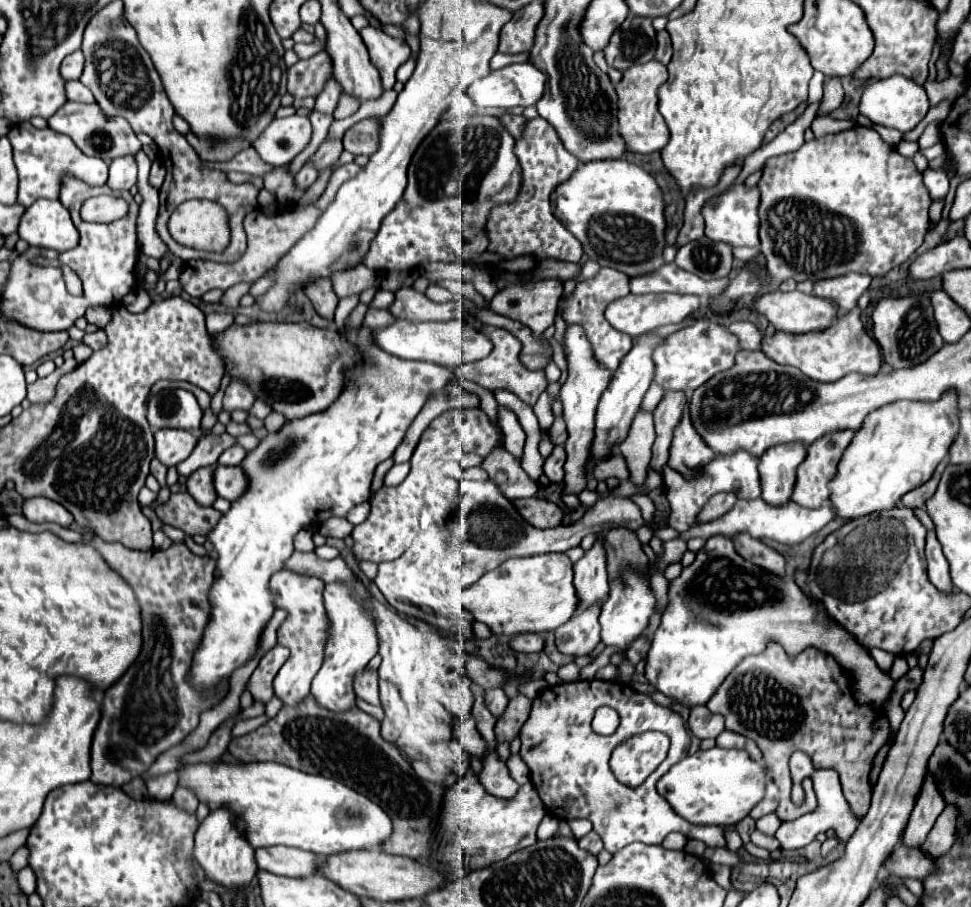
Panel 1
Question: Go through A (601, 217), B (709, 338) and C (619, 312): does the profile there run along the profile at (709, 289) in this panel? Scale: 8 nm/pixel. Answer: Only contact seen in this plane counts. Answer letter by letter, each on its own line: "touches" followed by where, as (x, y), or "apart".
A: touches (648, 273)
B: apart
C: touches (667, 292)

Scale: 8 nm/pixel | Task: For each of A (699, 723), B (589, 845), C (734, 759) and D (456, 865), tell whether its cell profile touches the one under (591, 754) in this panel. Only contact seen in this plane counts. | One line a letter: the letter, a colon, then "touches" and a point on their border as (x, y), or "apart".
A: touches (687, 728)
B: touches (600, 838)
C: touches (691, 822)
D: touches (539, 796)

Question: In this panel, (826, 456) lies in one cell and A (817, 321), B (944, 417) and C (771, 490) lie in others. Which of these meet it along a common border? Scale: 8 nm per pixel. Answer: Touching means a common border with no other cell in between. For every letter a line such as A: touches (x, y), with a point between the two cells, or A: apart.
A: apart
B: touches (837, 466)
C: touches (795, 473)

